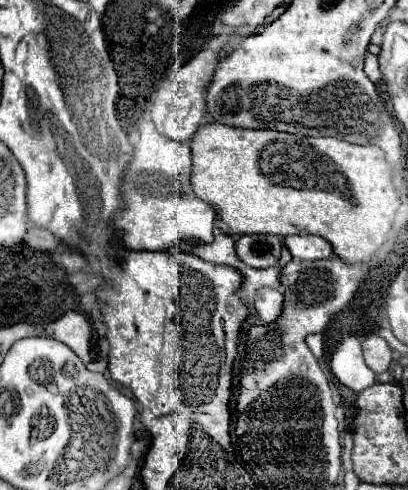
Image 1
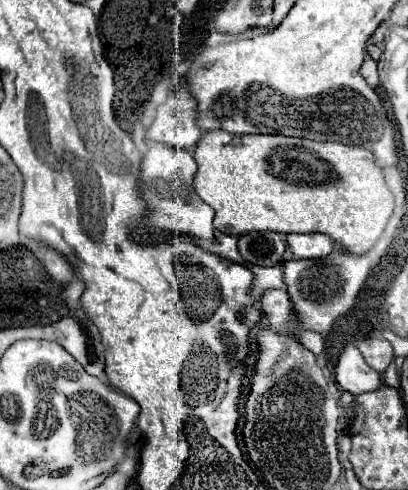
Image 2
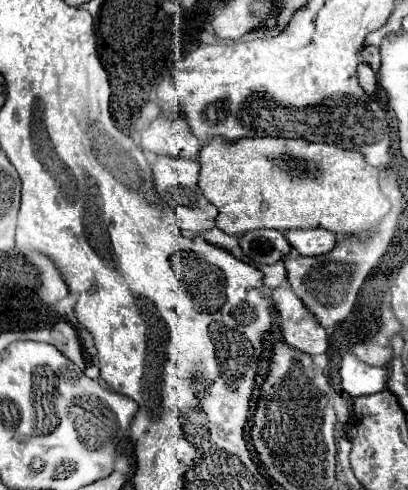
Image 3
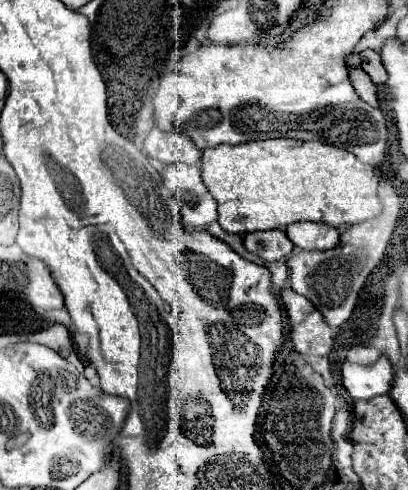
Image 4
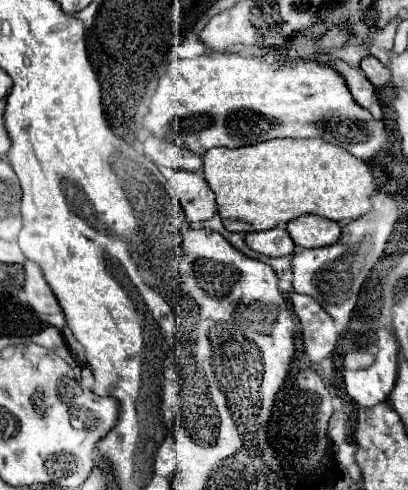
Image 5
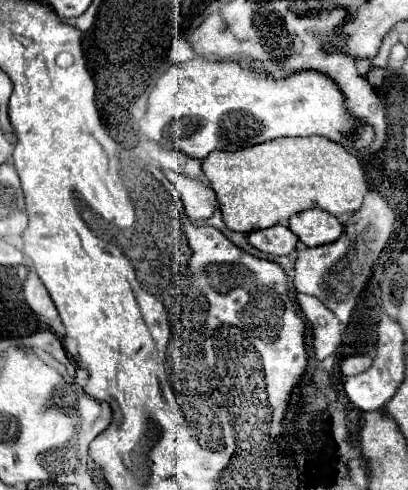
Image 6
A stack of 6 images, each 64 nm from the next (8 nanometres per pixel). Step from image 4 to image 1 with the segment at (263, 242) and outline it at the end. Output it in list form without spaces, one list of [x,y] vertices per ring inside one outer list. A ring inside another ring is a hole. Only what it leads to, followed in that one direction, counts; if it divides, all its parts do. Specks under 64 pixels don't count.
[[[268,234],[240,236],[236,242],[236,254],[242,262],[252,268],[270,268],[276,266],[282,252],[282,240]]]

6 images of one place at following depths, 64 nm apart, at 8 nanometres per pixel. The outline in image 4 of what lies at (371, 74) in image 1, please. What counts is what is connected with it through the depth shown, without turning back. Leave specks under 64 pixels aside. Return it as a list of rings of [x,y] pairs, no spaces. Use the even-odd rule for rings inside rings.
[[[354,68],[350,70],[350,80],[352,80],[352,86],[356,88],[356,94],[370,106],[378,106],[378,98],[376,98],[376,86],[372,84],[370,76],[362,70],[362,68]]]

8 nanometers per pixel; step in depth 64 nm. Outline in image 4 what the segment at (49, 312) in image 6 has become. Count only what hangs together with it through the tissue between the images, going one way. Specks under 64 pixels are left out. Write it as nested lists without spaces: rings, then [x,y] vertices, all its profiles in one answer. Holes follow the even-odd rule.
[[[30,258],[26,262],[28,268],[28,286],[23,291],[24,300],[34,310],[56,310],[64,306],[64,298],[58,290],[58,286],[54,284],[48,268],[36,260]]]

